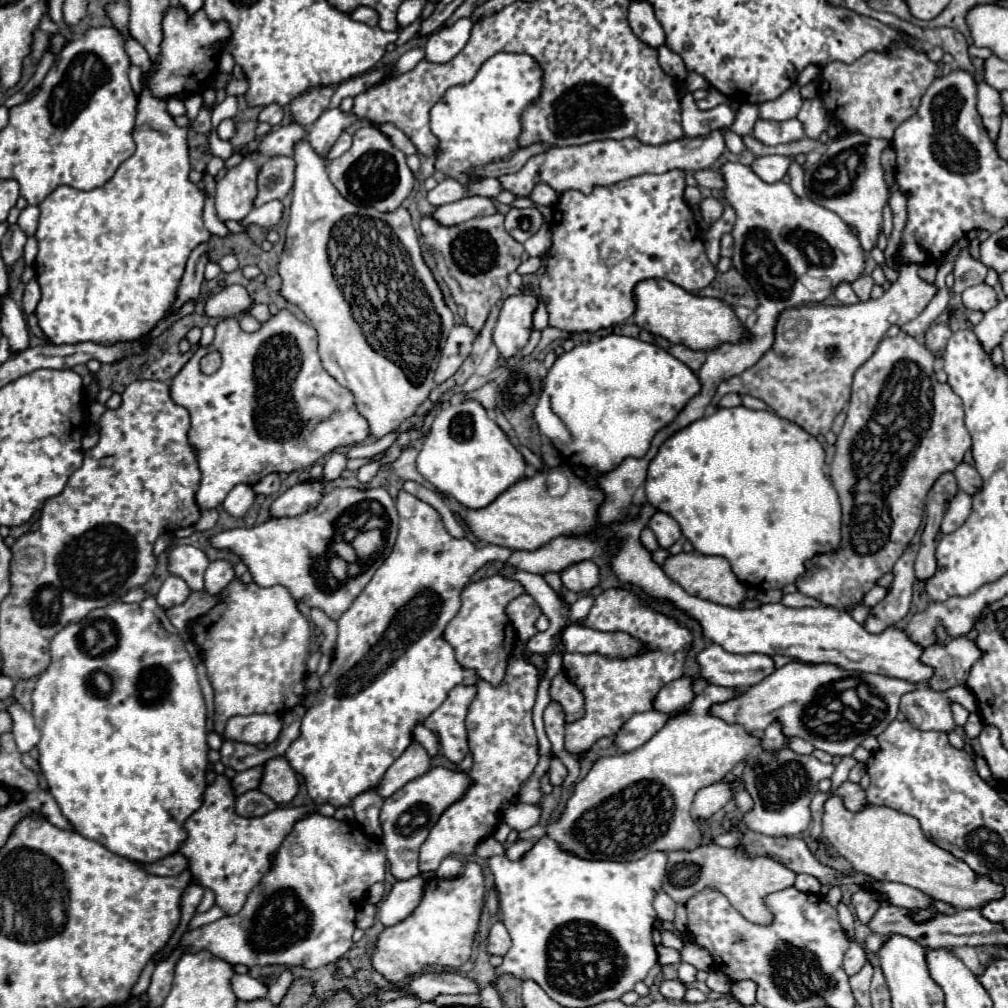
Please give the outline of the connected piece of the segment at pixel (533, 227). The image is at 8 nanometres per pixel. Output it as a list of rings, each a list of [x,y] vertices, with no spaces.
[[[529,207],[529,209],[511,209],[505,215],[505,229],[519,243],[523,243],[531,235],[535,235],[541,229],[543,223],[545,223],[545,219],[543,219],[541,211],[535,209],[535,207]]]

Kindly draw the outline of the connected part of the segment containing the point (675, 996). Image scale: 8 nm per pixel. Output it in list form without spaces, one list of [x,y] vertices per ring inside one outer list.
[[[663,981],[661,993],[663,993],[667,999],[683,1001],[683,997],[685,997],[685,985],[683,985],[681,981]]]

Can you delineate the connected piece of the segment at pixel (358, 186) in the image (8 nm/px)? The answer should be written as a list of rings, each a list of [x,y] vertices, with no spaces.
[[[367,125],[353,133],[353,145],[341,157],[329,161],[329,179],[337,191],[351,203],[361,207],[375,207],[377,211],[395,211],[403,205],[405,197],[415,185],[415,177],[405,163],[405,153],[395,149],[395,145],[375,127]]]

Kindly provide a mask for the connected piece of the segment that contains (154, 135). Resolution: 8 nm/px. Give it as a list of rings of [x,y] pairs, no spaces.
[[[145,89],[139,97],[135,125],[137,125],[137,129],[133,131],[133,141],[137,145],[137,151],[127,161],[123,161],[119,165],[115,175],[103,187],[91,189],[91,191],[79,191],[73,187],[57,187],[51,195],[47,195],[47,199],[43,199],[43,203],[39,203],[41,215],[39,215],[39,223],[37,223],[37,231],[35,231],[35,237],[39,241],[39,253],[35,257],[35,277],[37,277],[39,289],[41,289],[41,299],[37,303],[35,317],[37,317],[37,323],[43,331],[43,335],[53,345],[73,345],[73,343],[83,343],[83,341],[91,341],[91,343],[99,343],[99,345],[113,345],[113,343],[135,341],[135,339],[143,337],[145,333],[149,333],[159,319],[163,319],[167,313],[173,311],[173,303],[177,299],[177,287],[183,277],[185,263],[187,263],[191,251],[199,243],[203,243],[211,237],[211,233],[205,229],[203,217],[201,217],[205,195],[195,183],[189,181],[191,167],[189,167],[189,151],[187,151],[187,127],[177,127],[173,117],[165,109],[165,101],[157,99],[149,89]]]

